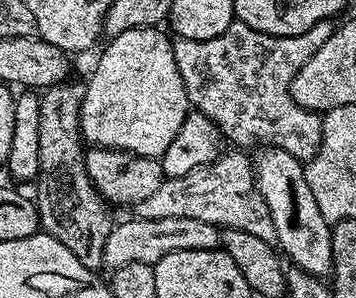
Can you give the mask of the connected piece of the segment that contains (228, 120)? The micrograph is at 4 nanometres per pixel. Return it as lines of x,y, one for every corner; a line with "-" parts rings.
236,21
225,29
225,33
221,33
221,37
213,37
209,41
176,38
173,57
177,57
177,73
181,73
188,104
194,110
205,113
205,117
217,125
220,136
226,142
228,139
236,148
266,145
280,147
300,161
314,158
322,141
323,120
316,112
307,111
293,101
291,82
293,77
297,77
301,65
305,65
305,61
309,61
309,57
313,57
313,53
317,53
325,41
329,41
335,29
336,24
328,21
313,25
300,35
270,35

